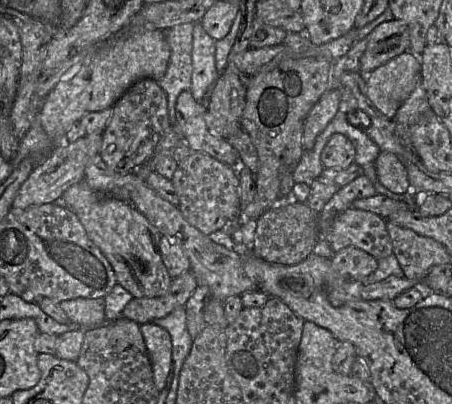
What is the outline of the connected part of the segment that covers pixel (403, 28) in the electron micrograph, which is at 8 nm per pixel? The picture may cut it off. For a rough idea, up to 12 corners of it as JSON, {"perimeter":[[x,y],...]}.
{"perimeter":[[379,24],[360,59],[365,76],[409,50],[407,24]]}

